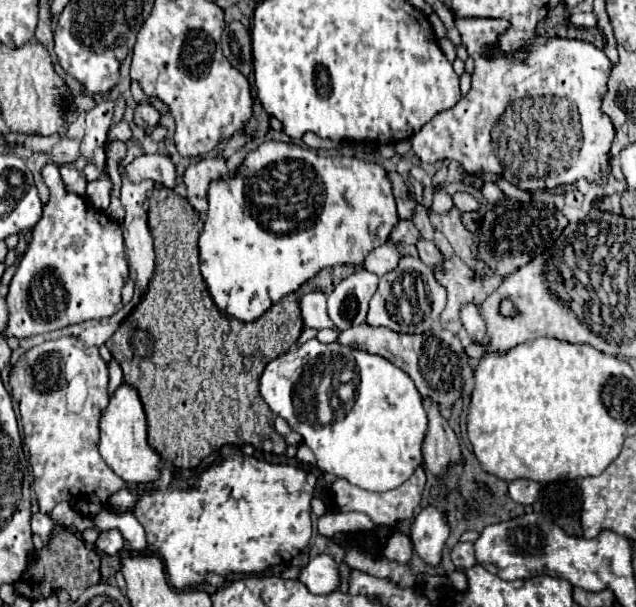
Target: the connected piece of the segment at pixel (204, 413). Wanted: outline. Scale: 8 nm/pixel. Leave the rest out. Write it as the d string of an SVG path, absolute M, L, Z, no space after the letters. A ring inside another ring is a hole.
M161 186L153 190L147 214L149 230L155 240L155 272L139 306L121 322L105 346L121 364L123 382L139 392L147 414L151 448L175 468L195 468L203 458L227 444L251 444L263 454L285 454L287 444L273 426L275 414L259 394L259 378L273 358L297 344L303 332L301 306L297 306L297 302L303 294L316 290L328 296L343 278L355 272L355 268L327 268L305 282L297 292L273 304L259 320L241 322L223 314L205 286L197 248L203 222L193 206L173 190ZM193 354L203 354L197 366L191 364ZM173 388L185 390L185 394L195 400L209 394L207 404L199 406L195 420L185 418L181 412L177 414L181 404L171 396Z

